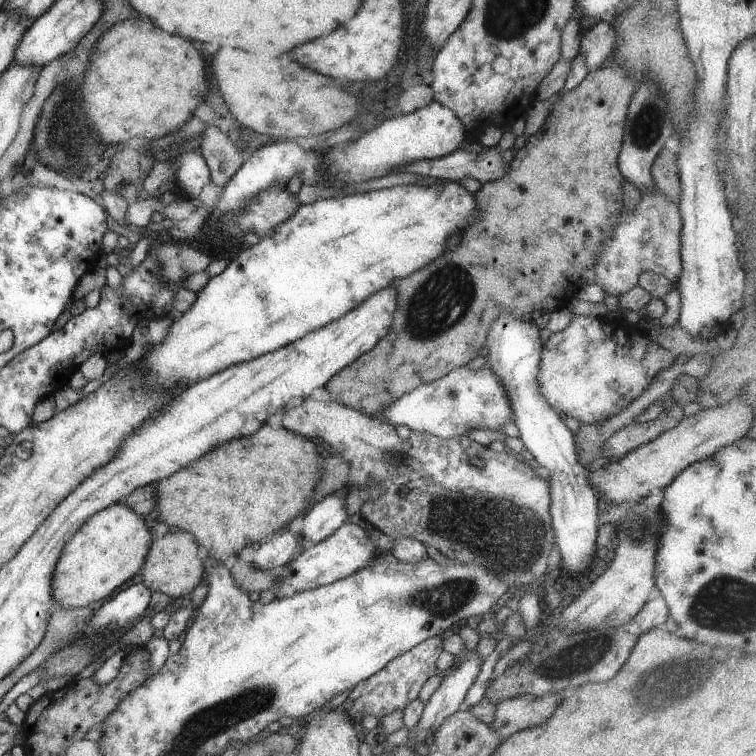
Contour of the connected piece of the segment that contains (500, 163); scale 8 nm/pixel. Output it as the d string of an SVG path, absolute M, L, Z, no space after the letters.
M484 147L482 156L474 152L468 152L464 148L459 148L442 158L432 160L416 160L411 162L408 166L398 168L398 172L410 172L410 174L418 174L424 178L441 179L441 180L454 180L462 181L465 177L471 177L481 183L490 182L496 179L501 179L508 170L510 170L510 162L514 160L515 150L506 150L504 154L498 152L497 147Z

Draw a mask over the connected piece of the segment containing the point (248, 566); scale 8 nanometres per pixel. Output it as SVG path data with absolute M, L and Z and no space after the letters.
M236 558L232 562L232 578L236 582L236 586L244 592L262 592L270 588L276 587L276 574L271 570L264 572L254 568L251 563L247 563L242 559Z

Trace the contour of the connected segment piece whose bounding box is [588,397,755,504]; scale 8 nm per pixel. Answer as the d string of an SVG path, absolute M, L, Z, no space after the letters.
M739 397L722 404L722 406L708 407L694 416L684 416L682 420L674 426L668 427L658 438L640 445L631 450L622 458L609 461L609 464L592 470L588 476L590 486L596 489L599 494L604 494L606 500L622 503L640 503L646 499L654 488L666 488L673 478L688 468L696 461L704 460L718 452L720 448L732 444L734 440L746 437L750 430L748 424L755 424L754 410L748 402L742 402Z

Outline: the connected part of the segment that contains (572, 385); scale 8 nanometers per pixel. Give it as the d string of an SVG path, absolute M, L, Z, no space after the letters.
M574 314L570 324L562 331L554 332L542 348L538 382L546 402L558 412L564 421L566 417L579 420L580 423L601 423L611 416L620 414L628 404L642 396L650 382L662 372L674 366L676 356L659 344L637 324L610 320L604 317L592 317Z

